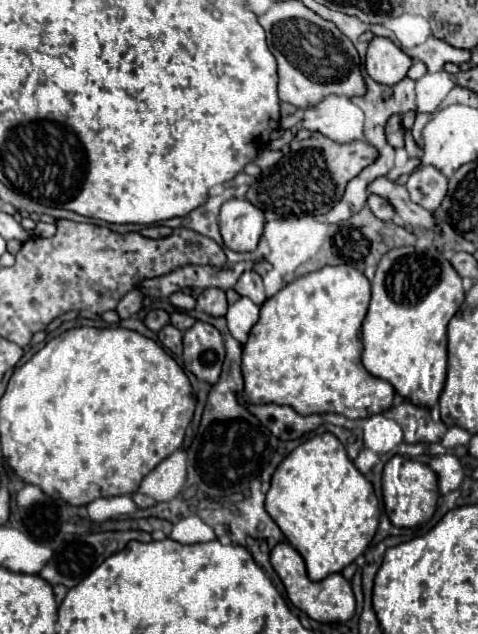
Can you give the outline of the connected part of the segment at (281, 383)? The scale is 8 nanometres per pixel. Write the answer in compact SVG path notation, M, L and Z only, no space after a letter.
M324 267L302 275L282 287L260 307L260 319L252 327L242 353L244 397L252 405L288 405L300 415L338 413L348 419L364 419L392 407L394 387L370 375L362 365L362 321L370 303L370 281L354 267Z

